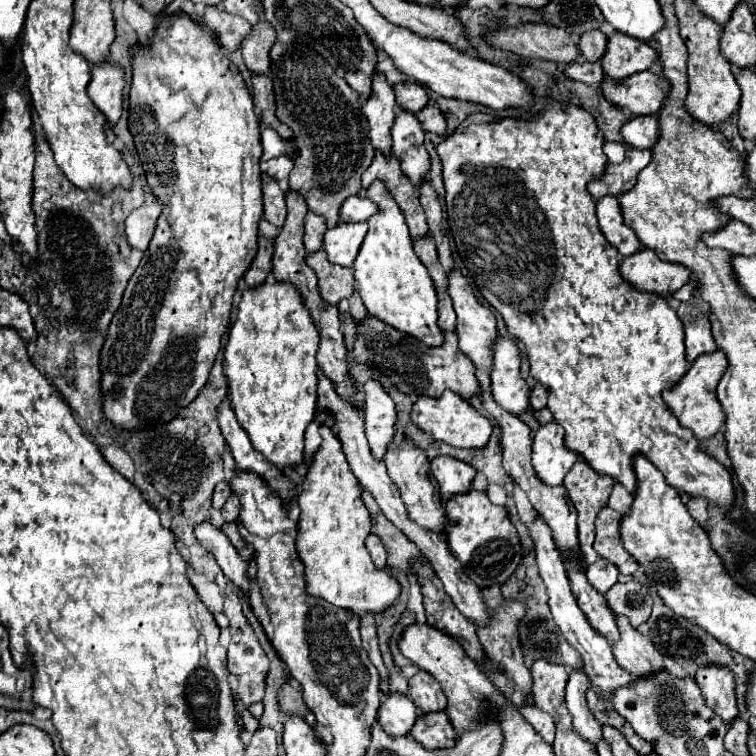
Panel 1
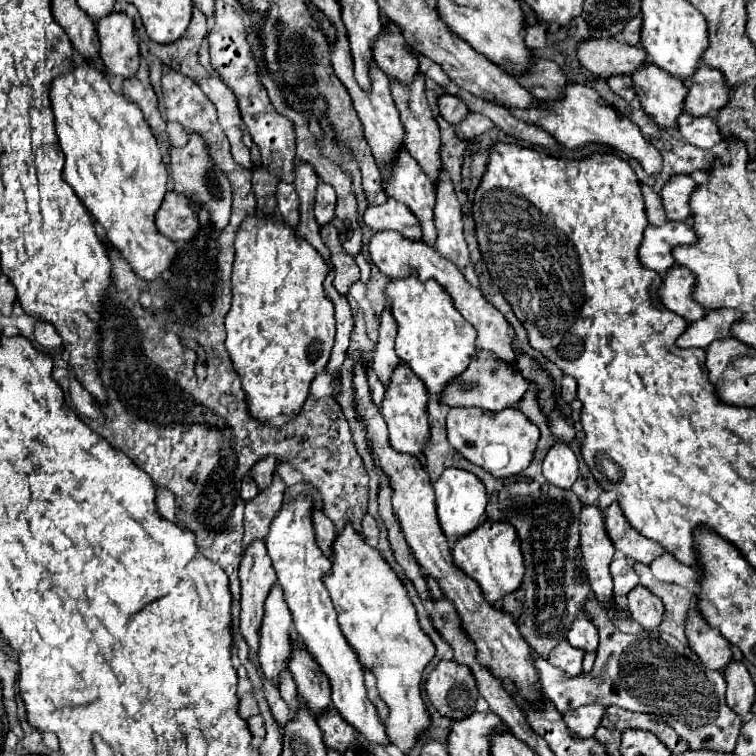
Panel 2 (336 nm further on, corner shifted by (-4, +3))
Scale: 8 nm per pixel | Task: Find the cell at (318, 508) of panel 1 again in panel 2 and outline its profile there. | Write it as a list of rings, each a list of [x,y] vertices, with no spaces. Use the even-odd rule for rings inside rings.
[[[313,510],[311,520],[315,540],[325,556],[329,556],[329,548],[333,542],[331,572],[323,576],[323,582],[337,608],[339,628],[357,652],[359,662],[369,668],[377,678],[379,696],[389,706],[385,728],[391,744],[399,746],[403,752],[409,752],[417,736],[431,722],[419,686],[423,670],[435,654],[435,646],[419,626],[419,618],[405,590],[405,584],[385,562],[381,552],[369,546],[367,540],[349,522],[337,534],[333,522],[321,510]],[[335,534],[337,538],[333,540]]]

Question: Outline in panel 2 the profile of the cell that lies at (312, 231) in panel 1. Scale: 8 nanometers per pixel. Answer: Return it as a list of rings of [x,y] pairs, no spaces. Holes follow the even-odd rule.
[[[321,182],[317,186],[317,196],[315,196],[315,218],[319,226],[327,226],[335,216],[335,190]]]

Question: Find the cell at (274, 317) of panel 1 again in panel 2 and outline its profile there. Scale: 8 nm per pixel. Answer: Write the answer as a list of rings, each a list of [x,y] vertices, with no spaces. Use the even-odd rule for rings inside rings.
[[[263,216],[247,218],[243,222],[235,240],[235,252],[233,304],[225,318],[225,348],[229,352],[233,370],[241,378],[243,392],[247,394],[249,414],[263,424],[281,428],[293,420],[293,414],[299,412],[309,396],[313,378],[329,364],[335,342],[333,302],[323,292],[323,280],[329,272],[329,266],[311,244],[295,238],[295,230],[283,222]]]

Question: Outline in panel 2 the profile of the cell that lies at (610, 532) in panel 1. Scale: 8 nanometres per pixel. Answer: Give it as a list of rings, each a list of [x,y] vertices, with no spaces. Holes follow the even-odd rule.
[[[613,502],[605,510],[605,530],[613,542],[613,546],[631,560],[637,560],[641,564],[651,564],[659,554],[663,554],[663,548],[641,536],[623,516],[621,508],[617,502]]]

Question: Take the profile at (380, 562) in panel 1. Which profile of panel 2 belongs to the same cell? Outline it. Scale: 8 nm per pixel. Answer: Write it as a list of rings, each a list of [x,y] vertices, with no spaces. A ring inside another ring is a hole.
[[[367,514],[367,516],[363,518],[361,528],[363,528],[363,534],[365,534],[367,538],[377,538],[377,536],[379,536],[379,526],[377,526],[377,522],[375,522],[375,518],[373,518],[371,514]]]

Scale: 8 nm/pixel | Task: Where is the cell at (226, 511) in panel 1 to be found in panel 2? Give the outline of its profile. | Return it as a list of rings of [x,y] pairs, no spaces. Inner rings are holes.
[[[269,456],[269,458],[259,460],[259,462],[251,468],[251,476],[253,476],[253,480],[255,480],[255,484],[257,484],[259,490],[265,490],[265,488],[271,484],[273,472],[275,472],[275,462],[277,462],[277,458]]]

